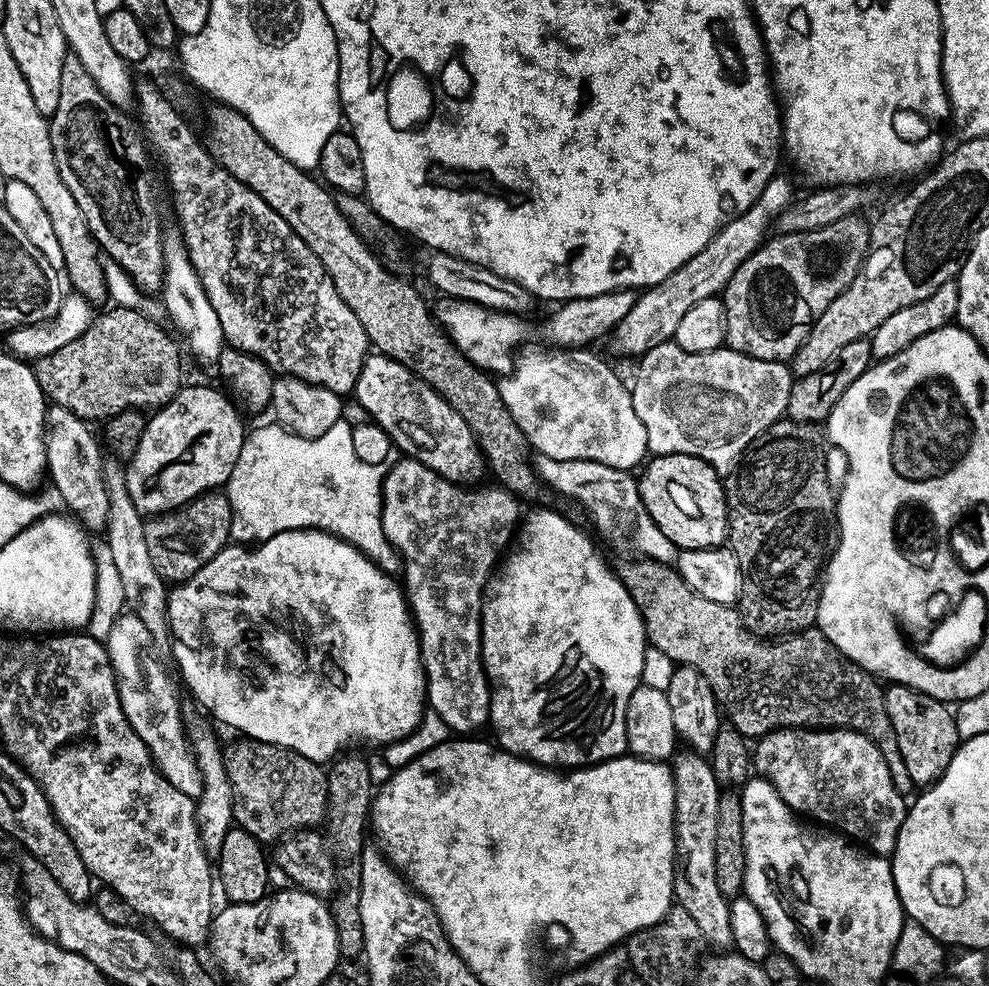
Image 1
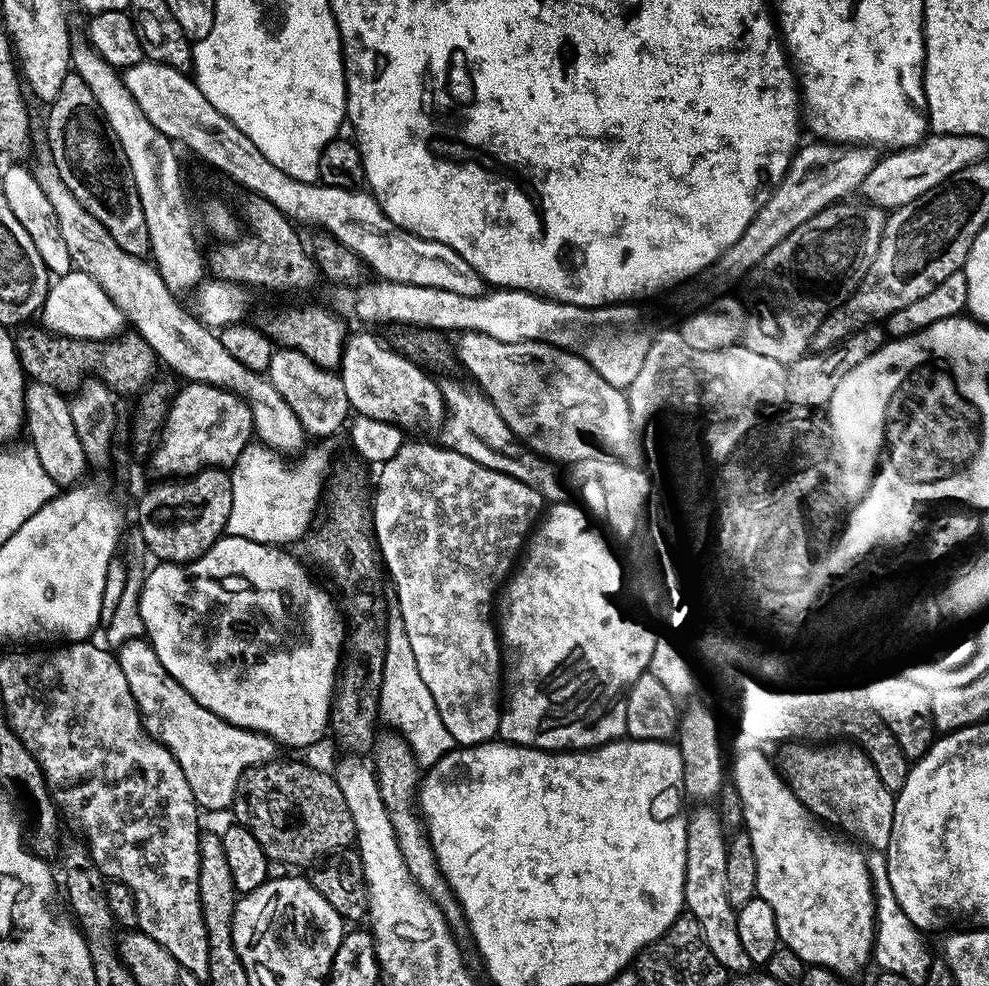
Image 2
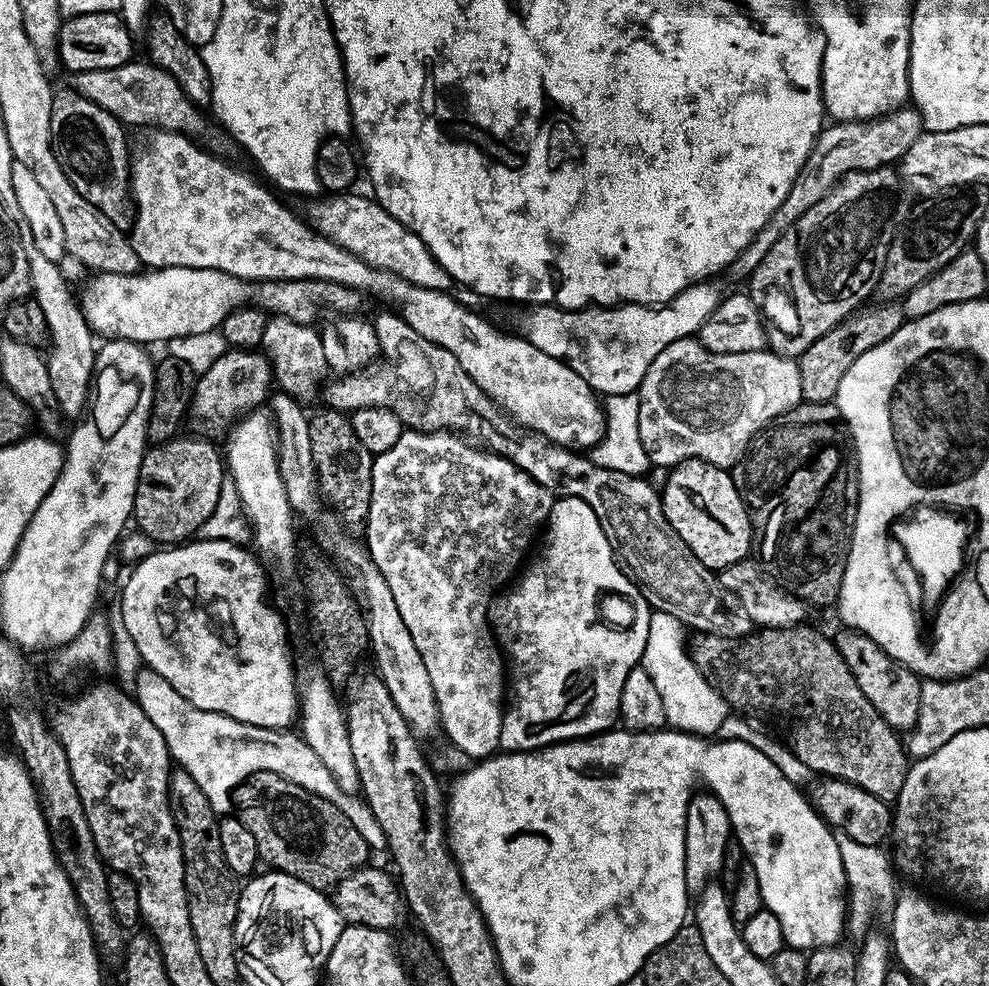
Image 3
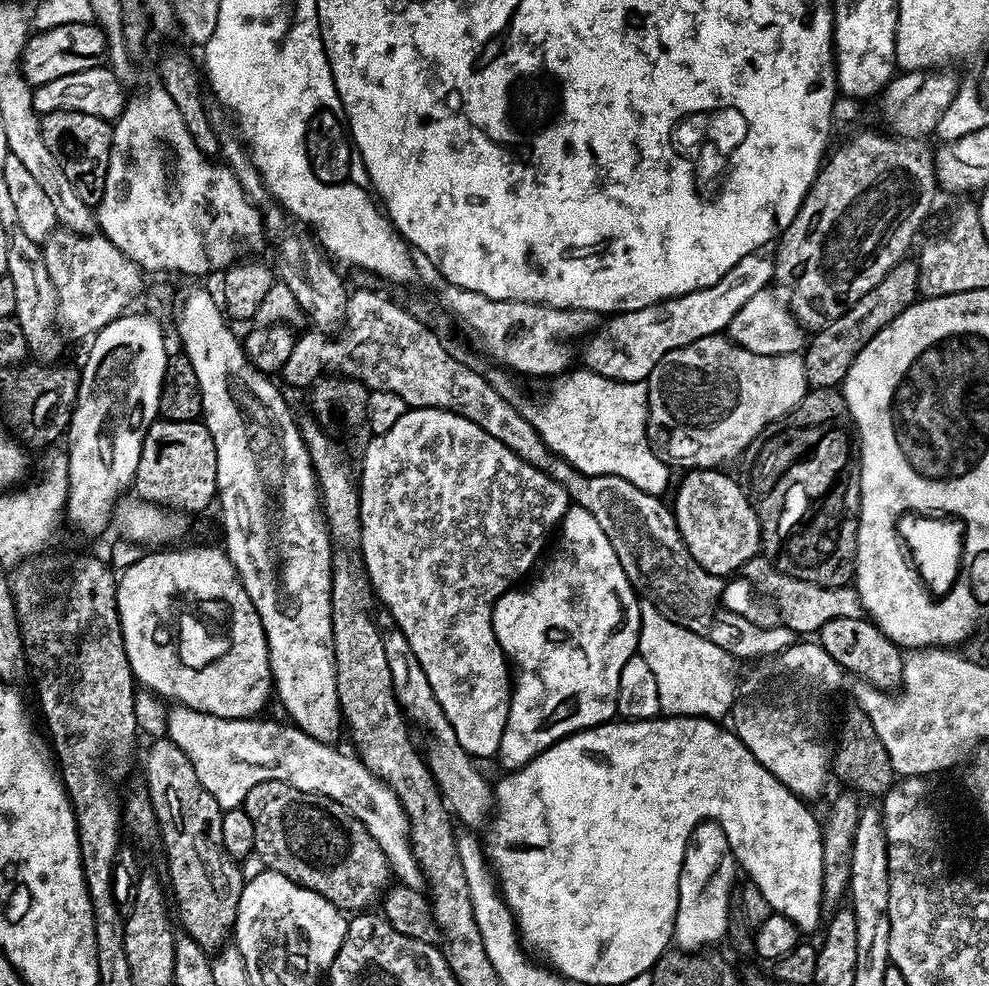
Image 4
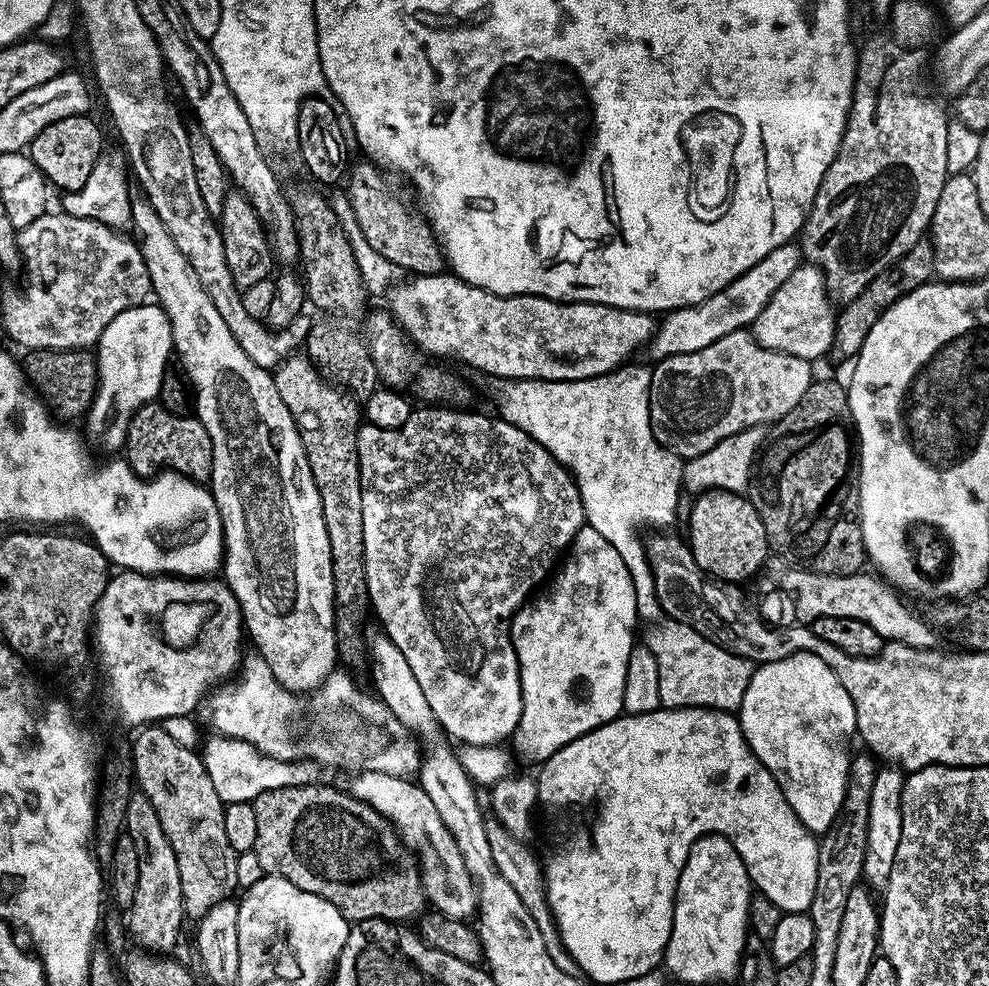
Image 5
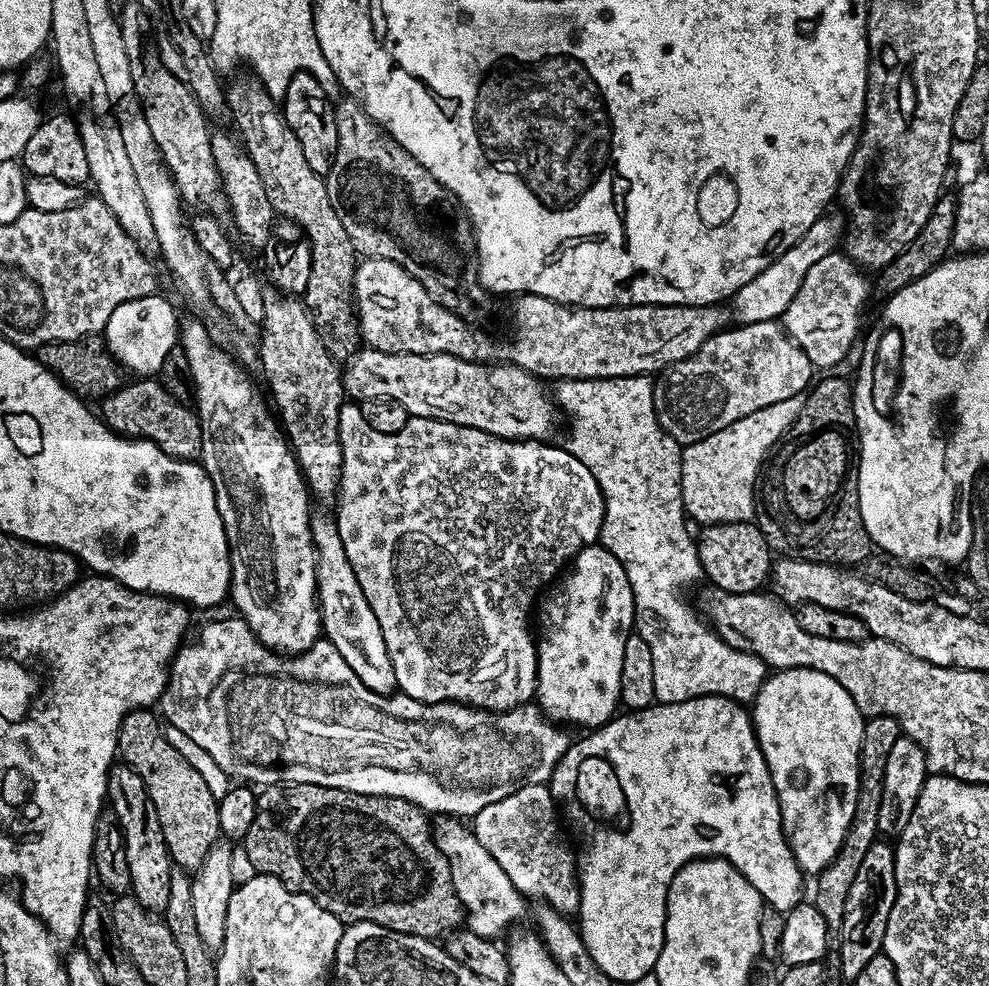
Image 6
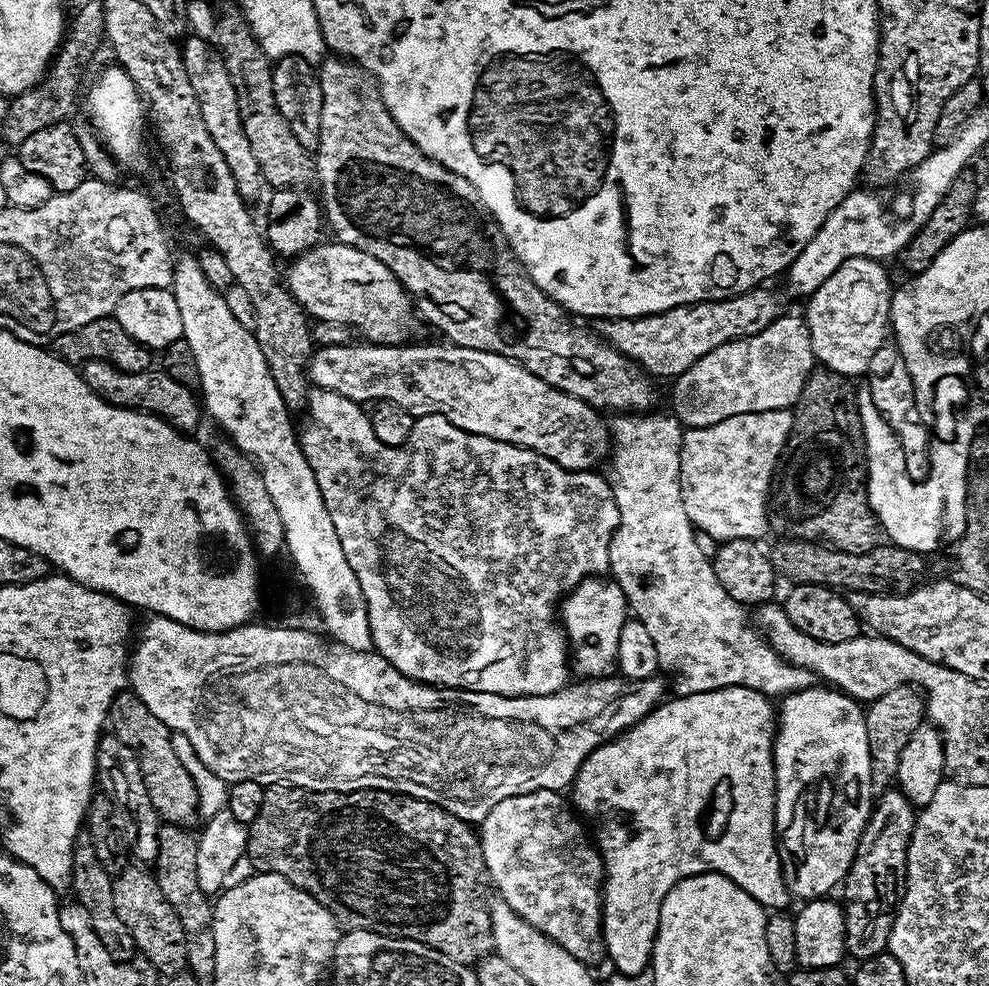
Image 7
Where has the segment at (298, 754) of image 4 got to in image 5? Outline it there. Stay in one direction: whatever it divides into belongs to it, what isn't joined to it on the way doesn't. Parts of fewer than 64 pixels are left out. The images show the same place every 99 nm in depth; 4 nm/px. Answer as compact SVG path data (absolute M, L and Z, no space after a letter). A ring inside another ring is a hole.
M212 734L204 748L202 744L202 759L210 774L210 782L214 782L214 790L218 790L218 798L223 800L225 805L254 802L264 792L279 788L299 788L300 785L313 783L317 779L318 768L315 763L279 760L262 754L250 742L219 734ZM357 772L346 785L348 795L366 802L385 820L389 820L405 846L411 850L425 877L424 894L427 903L435 911L455 920L468 920L477 911L476 883L472 881L470 870L466 870L466 862L462 862L462 850L458 850L458 842L450 834L446 822L442 822L438 810L434 810L434 802L430 802L430 794L421 788L419 783L403 776L382 774L381 772Z

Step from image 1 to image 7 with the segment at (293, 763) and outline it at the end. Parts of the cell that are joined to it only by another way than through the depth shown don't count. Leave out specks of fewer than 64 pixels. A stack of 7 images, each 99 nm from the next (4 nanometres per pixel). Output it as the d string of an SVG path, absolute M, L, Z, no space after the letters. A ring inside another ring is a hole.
M274 784L264 789L264 797L262 798L262 810L258 810L258 818L254 818L254 822L248 828L248 851L246 855L252 860L252 864L256 872L273 872L282 878L286 878L294 886L298 886L306 894L310 894L316 899L323 908L328 908L330 914L341 925L347 926L349 929L361 928L362 930L370 930L377 932L383 936L397 936L403 940L413 940L414 942L422 942L426 946L430 946L434 950L438 950L446 958L450 958L456 964L475 965L476 961L482 959L483 956L489 955L493 951L492 946L492 914L490 911L489 901L484 901L484 896L480 893L480 876L485 875L484 855L482 854L482 846L477 829L473 827L469 821L460 820L454 814L450 814L445 808L440 808L436 804L431 804L425 800L419 800L413 796L407 796L401 792L378 792L369 790L367 792L311 792L309 788L293 788L290 784Z

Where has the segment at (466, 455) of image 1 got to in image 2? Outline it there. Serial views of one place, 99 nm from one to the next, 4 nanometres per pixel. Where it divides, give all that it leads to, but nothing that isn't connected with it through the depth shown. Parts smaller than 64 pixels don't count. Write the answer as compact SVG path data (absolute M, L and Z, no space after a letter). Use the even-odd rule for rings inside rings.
M360 330L364 332L356 332L347 337L344 342L344 353L340 359L340 367L338 375L342 386L346 390L346 398L348 399L349 409L353 413L361 416L369 416L370 418L378 418L384 420L387 424L404 422L407 416L416 415L420 420L435 420L440 422L445 416L445 406L443 396L440 393L440 385L434 379L431 380L429 373L417 361L403 356L401 352L397 352L395 347L388 346L383 348L380 340L376 336L371 336L371 331Z

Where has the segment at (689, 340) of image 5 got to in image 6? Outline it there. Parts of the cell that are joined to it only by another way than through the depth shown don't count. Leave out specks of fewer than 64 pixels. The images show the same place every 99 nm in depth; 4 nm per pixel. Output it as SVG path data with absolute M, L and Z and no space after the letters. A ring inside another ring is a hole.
M831 214L821 216L814 222L814 226L810 226L810 230L806 230L806 234L802 234L798 242L794 242L794 246L790 246L790 250L786 250L786 254L782 254L774 263L766 266L762 274L746 282L746 286L742 286L731 296L731 315L735 319L737 316L740 324L753 324L767 320L779 321L784 315L786 306L794 302L794 294L798 294L798 286L802 286L802 280L809 273L810 266L815 266L821 258L826 258L826 254L837 251L845 232L846 224L841 217L839 220Z

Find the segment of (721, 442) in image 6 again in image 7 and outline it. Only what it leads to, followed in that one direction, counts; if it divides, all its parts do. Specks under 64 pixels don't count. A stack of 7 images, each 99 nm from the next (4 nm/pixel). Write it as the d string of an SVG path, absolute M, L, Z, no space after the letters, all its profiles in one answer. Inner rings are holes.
M783 408L752 411L750 414L734 415L714 426L685 429L679 450L679 486L682 506L692 527L716 539L716 542L762 539L769 531L767 502L771 485L792 428L793 411Z

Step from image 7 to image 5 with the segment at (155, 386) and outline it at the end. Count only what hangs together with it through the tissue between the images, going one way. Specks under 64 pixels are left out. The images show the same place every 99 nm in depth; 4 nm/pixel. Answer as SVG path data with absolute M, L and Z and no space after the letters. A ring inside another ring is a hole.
M159 402L144 404L132 415L123 451L131 468L145 478L161 470L177 472L197 482L208 482L212 478L212 447L206 426L202 426L195 415L176 416L168 412Z

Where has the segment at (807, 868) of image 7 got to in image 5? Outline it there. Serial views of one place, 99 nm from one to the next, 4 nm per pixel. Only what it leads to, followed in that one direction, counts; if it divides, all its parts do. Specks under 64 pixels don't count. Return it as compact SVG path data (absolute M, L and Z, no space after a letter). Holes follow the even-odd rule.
M807 650L795 652L792 656L784 655L782 659L769 664L760 664L753 671L746 694L742 694L738 719L750 750L760 759L762 766L770 770L796 817L813 834L827 832L844 801L848 768L852 764L848 747L852 744L852 736L854 740L857 735L854 702L850 702L846 686L838 682L838 674L834 674L834 670L830 670L822 658Z

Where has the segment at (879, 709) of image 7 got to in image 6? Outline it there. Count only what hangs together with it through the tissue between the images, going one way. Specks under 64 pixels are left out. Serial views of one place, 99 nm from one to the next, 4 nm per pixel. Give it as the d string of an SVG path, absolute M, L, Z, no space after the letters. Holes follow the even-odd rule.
M869 716L864 721L862 746L860 747L860 781L858 782L858 802L854 806L854 818L846 830L846 838L842 838L842 846L838 854L815 877L816 897L814 903L818 914L826 918L829 937L839 937L842 930L842 918L846 912L846 898L850 894L850 886L854 886L854 877L858 874L858 866L862 866L862 858L872 844L877 843L880 827L878 826L878 809L882 806L882 777L886 775L886 758L894 747L894 742L902 733L900 724L889 716Z

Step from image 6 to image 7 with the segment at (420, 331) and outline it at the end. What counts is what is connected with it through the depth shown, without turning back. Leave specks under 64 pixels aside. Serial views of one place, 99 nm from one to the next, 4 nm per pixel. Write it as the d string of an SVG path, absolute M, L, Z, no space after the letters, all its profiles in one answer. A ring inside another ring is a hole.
M321 242L309 252L295 257L286 268L286 287L301 308L313 321L322 324L343 324L349 330L361 332L365 341L374 344L401 345L409 339L412 332L412 316L414 317L414 301L408 291L398 282L398 278L378 258L366 254L349 244L339 242ZM761 286L753 288L750 292L743 292L741 296L731 296L725 300L701 300L698 304L683 304L665 312L655 312L649 316L601 320L598 324L598 332L627 360L633 360L635 364L640 365L649 376L675 378L681 376L686 370L690 370L690 366L694 366L694 362L698 362L698 358L702 358L702 354L710 354L710 350L731 340L741 340L743 336L758 334L762 330L766 330L766 326L775 322L776 317L781 315L782 308L776 301L775 294L767 292L766 289L767 287Z

